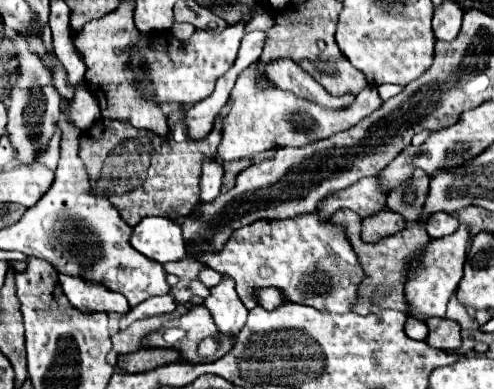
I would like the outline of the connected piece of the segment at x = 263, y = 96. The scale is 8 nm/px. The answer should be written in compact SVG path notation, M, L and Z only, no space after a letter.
M255 64L238 75L236 85L232 89L232 99L234 105L224 119L222 141L218 147L218 157L222 161L250 157L252 153L260 153L274 147L308 145L310 141L332 137L334 133L354 127L358 121L362 121L366 115L370 115L382 105L376 87L370 85L358 93L356 101L348 105L348 109L330 109L320 103L296 97L294 93L282 91L278 87L262 87Z

